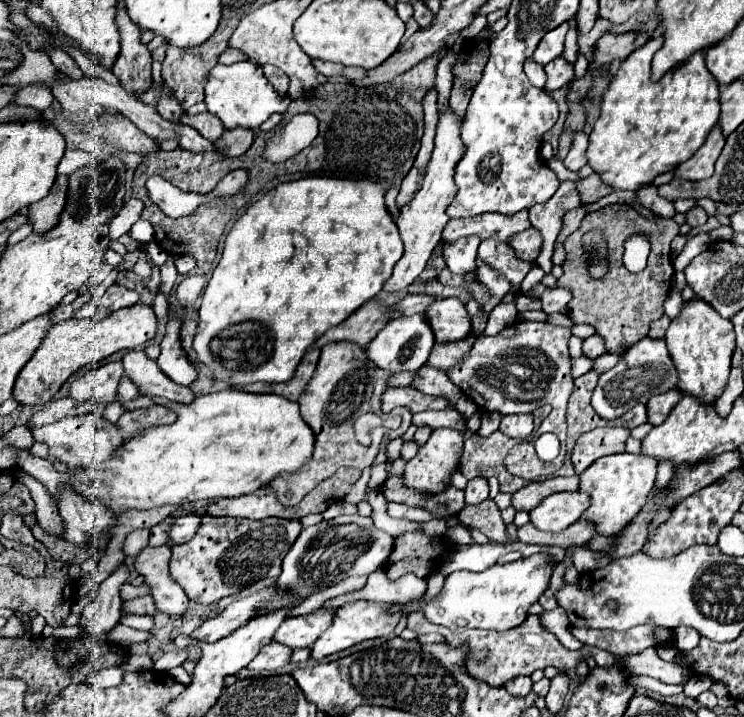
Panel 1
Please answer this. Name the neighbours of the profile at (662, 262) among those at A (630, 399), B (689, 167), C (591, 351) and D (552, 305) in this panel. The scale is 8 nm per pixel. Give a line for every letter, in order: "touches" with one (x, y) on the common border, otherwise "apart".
A: touches (637, 341)
B: apart
C: touches (603, 339)
D: touches (569, 300)

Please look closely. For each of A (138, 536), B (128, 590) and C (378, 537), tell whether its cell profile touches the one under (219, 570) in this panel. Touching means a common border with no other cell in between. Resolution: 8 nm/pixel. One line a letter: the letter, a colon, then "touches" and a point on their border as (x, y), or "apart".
A: apart
B: apart
C: touches (287, 552)

